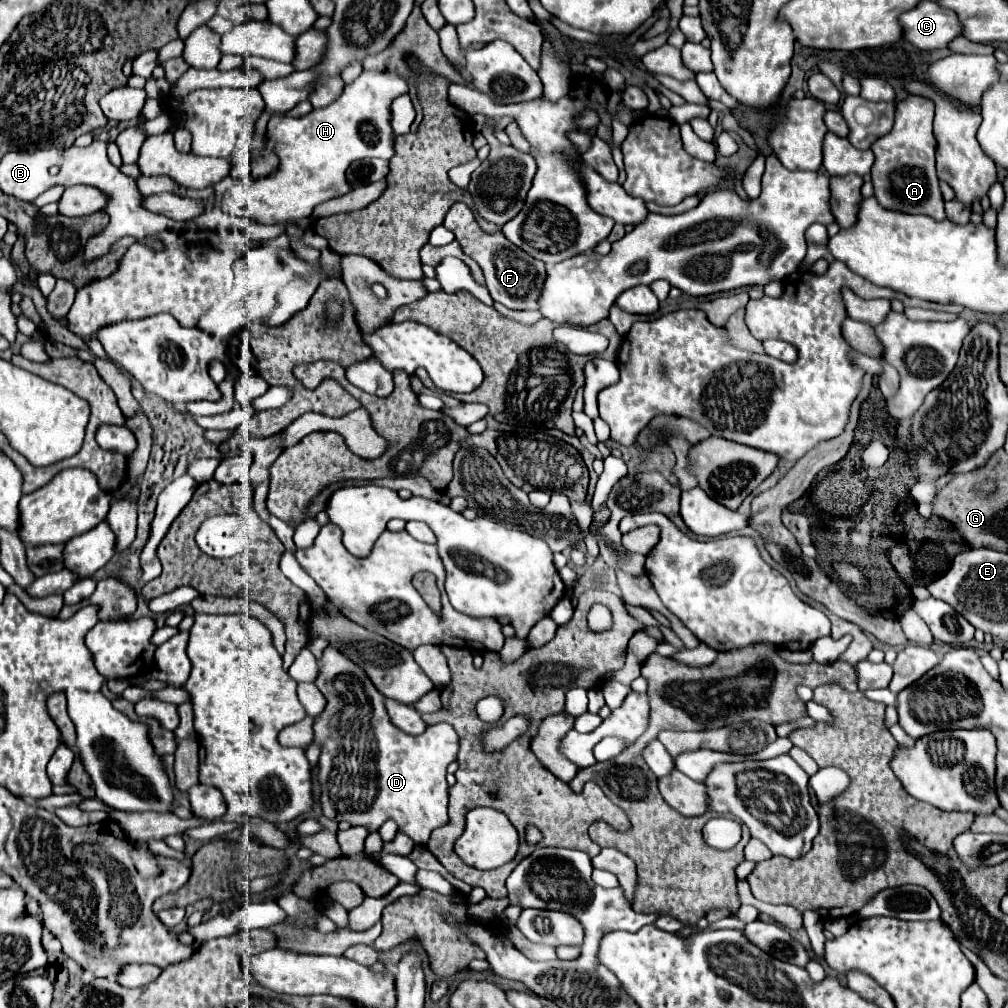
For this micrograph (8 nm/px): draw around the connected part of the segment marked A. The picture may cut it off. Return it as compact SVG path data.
M910 95L908 99L897 103L894 129L872 145L872 151L876 155L876 161L872 165L872 183L874 183L874 197L882 207L912 215L928 215L936 221L942 221L946 215L934 169L936 139L932 133L932 119L934 119L934 103L930 99Z

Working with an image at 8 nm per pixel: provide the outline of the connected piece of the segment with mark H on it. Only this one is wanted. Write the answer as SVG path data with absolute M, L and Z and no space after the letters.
M362 71L354 83L344 87L332 105L314 109L304 117L280 117L278 123L268 123L266 137L268 143L274 139L274 151L280 159L276 171L230 187L220 209L234 217L274 225L308 217L316 205L348 193L350 185L344 173L352 161L366 157L390 159L394 155L388 107L394 97L404 93L408 93L408 83L402 77Z

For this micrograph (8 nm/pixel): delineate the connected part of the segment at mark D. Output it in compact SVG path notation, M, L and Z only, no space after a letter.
M326 647L322 657L320 657L320 673L314 681L314 685L322 691L322 695L326 697L326 707L324 711L314 719L314 743L320 745L320 763L318 763L318 783L320 783L320 807L322 807L322 813L324 817L340 823L340 821L348 821L350 825L360 825L360 827L366 827L370 833L378 831L382 823L386 823L388 819L396 821L398 825L398 831L408 835L414 843L418 845L424 845L428 843L430 839L430 833L442 825L448 823L448 783L446 783L446 767L456 759L456 751L458 751L458 737L456 737L456 731L448 725L448 723L436 723L436 725L430 725L422 735L406 735L402 733L400 729L396 729L390 719L388 719L388 713L384 709L384 697L376 691L376 687L372 685L372 681L364 675L364 671L354 665L350 659L346 659L340 651L336 651L334 647Z

